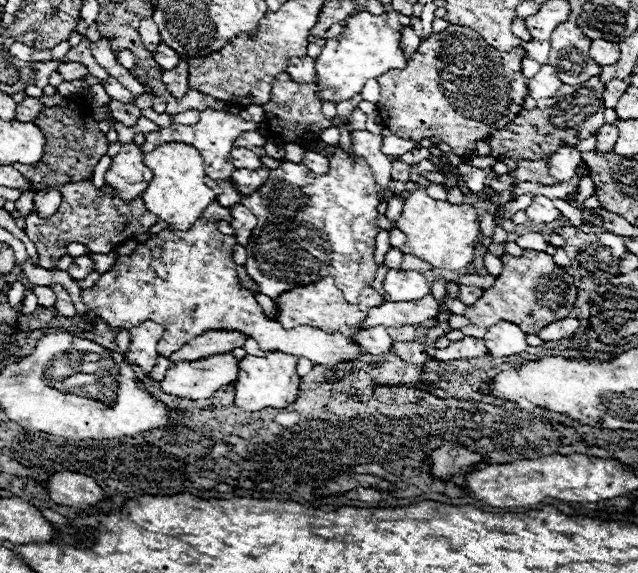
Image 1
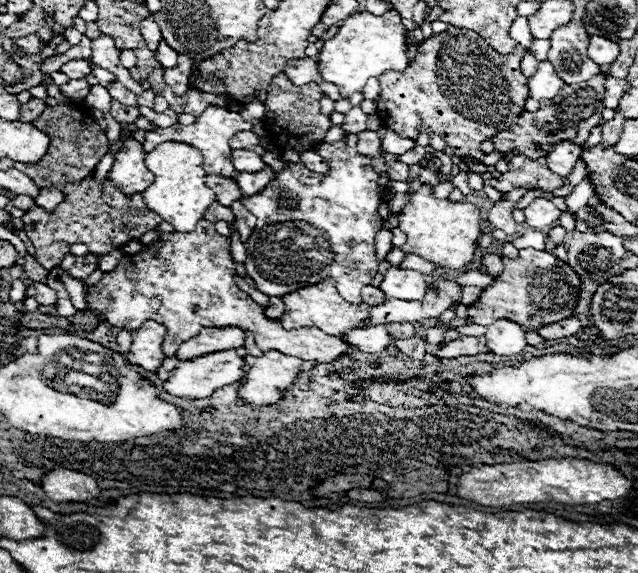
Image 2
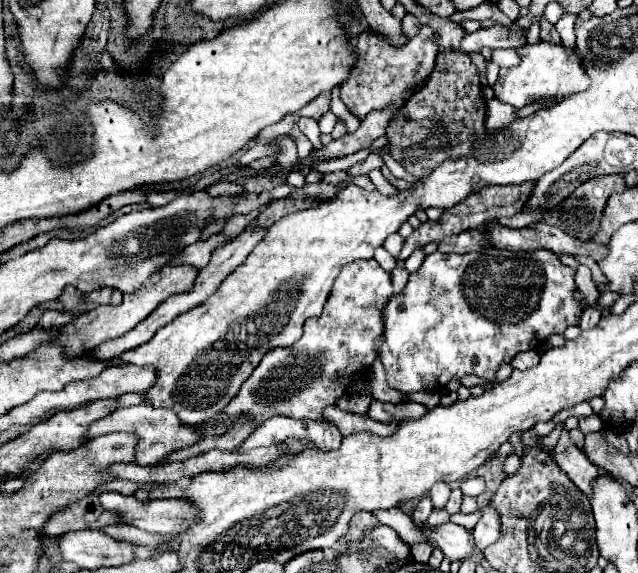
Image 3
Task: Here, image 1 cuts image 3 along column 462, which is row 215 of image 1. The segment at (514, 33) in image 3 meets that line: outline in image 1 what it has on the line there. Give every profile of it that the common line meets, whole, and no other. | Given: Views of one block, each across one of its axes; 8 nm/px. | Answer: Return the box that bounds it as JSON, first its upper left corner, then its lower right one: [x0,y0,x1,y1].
[34,188,62,216]

